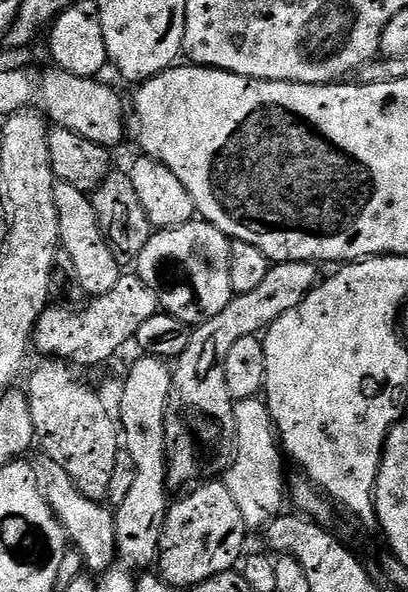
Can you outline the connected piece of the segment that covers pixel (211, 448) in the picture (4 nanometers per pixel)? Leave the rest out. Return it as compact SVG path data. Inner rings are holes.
M311 261L270 264L261 286L255 287L255 291L236 294L219 315L194 328L187 351L176 358L171 369L173 382L165 416L165 459L170 490L192 486L198 480L197 476L201 479L220 478L228 469L237 443L237 428L233 410L235 402L227 387L227 354L235 339L258 336L273 325L279 315L287 315L291 307L299 307L318 284L317 269Z

